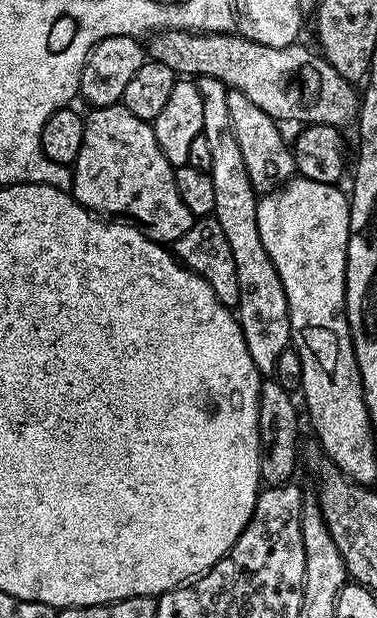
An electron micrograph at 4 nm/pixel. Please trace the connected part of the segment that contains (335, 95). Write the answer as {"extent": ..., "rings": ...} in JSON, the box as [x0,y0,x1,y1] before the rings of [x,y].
{"extent":[145,31,361,129],"rings":[[[161,31],[146,40],[145,51],[154,62],[169,65],[176,76],[213,77],[230,90],[245,93],[245,97],[249,97],[249,101],[253,101],[257,109],[265,109],[265,113],[269,113],[269,117],[277,121],[292,119],[298,125],[328,123],[329,126],[340,129],[346,128],[346,123],[354,124],[358,120],[361,106],[361,95],[356,84],[341,77],[341,73],[337,73],[337,69],[333,69],[333,65],[329,65],[318,50],[310,51],[301,44],[302,42],[296,41],[284,47],[274,47],[261,45],[238,33],[208,35],[193,31]]]}

